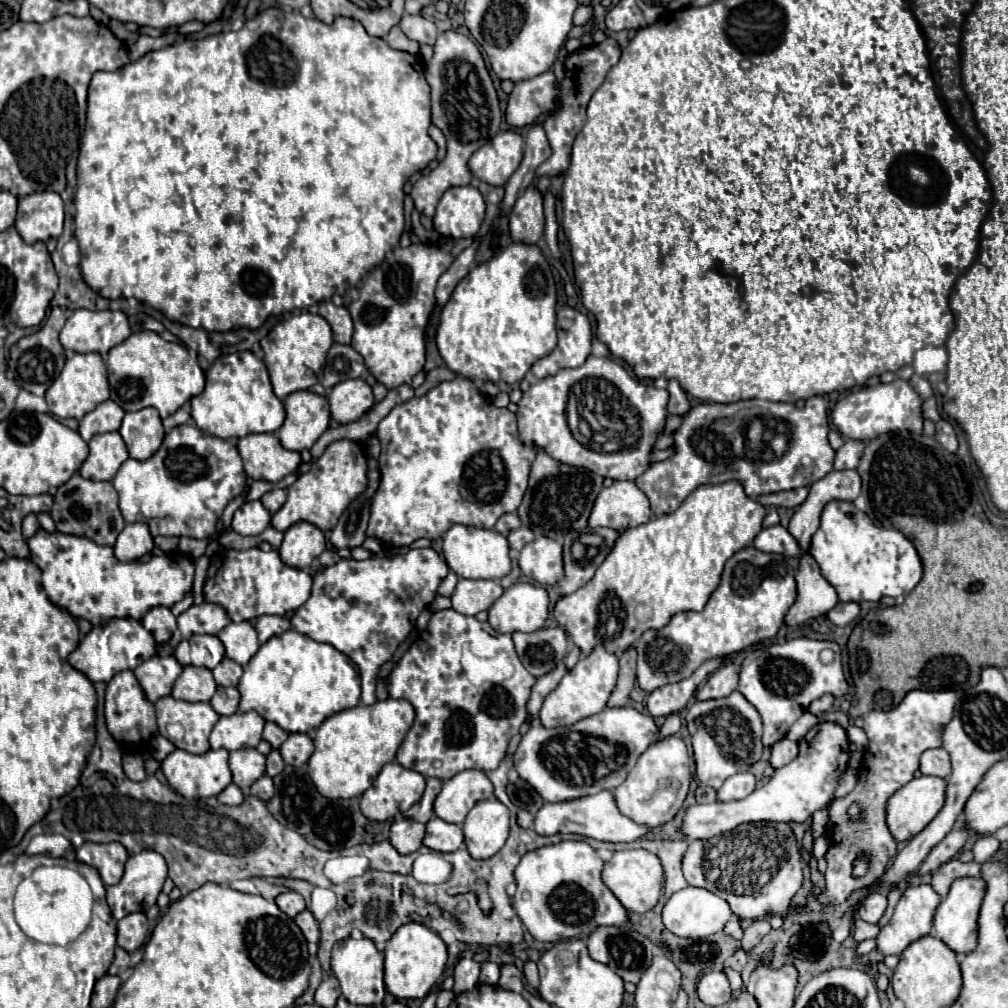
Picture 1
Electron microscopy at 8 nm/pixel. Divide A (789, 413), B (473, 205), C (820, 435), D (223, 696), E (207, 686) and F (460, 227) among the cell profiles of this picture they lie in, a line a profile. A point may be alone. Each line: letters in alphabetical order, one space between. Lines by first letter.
A C
B F
D
E

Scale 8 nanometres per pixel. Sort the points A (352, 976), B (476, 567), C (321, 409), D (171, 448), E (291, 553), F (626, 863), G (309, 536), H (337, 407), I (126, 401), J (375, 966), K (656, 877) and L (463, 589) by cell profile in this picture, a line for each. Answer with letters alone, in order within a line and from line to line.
A J
B
C
D
E G
F K
H
I
L

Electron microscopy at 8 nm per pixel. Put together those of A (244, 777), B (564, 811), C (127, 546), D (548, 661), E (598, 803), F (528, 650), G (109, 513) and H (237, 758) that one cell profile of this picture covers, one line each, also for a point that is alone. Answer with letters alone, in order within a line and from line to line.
A H
B E
C
D F
G

